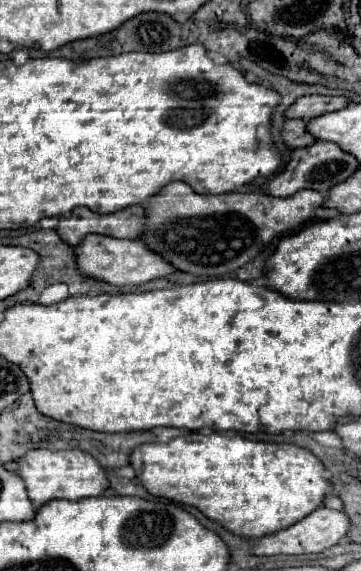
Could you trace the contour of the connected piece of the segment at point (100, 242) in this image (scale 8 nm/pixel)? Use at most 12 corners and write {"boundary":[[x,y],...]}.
{"boundary":[[88,235],[82,275],[142,285],[176,271],[140,239]]}

